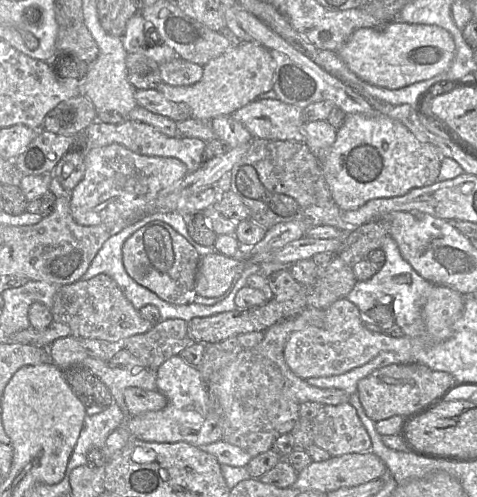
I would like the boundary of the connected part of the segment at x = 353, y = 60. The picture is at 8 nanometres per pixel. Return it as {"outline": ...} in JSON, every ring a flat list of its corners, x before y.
{"outline":[[395,19,382,26,357,29,336,53,361,80,395,90,445,72,454,58,455,44,441,27]]}

